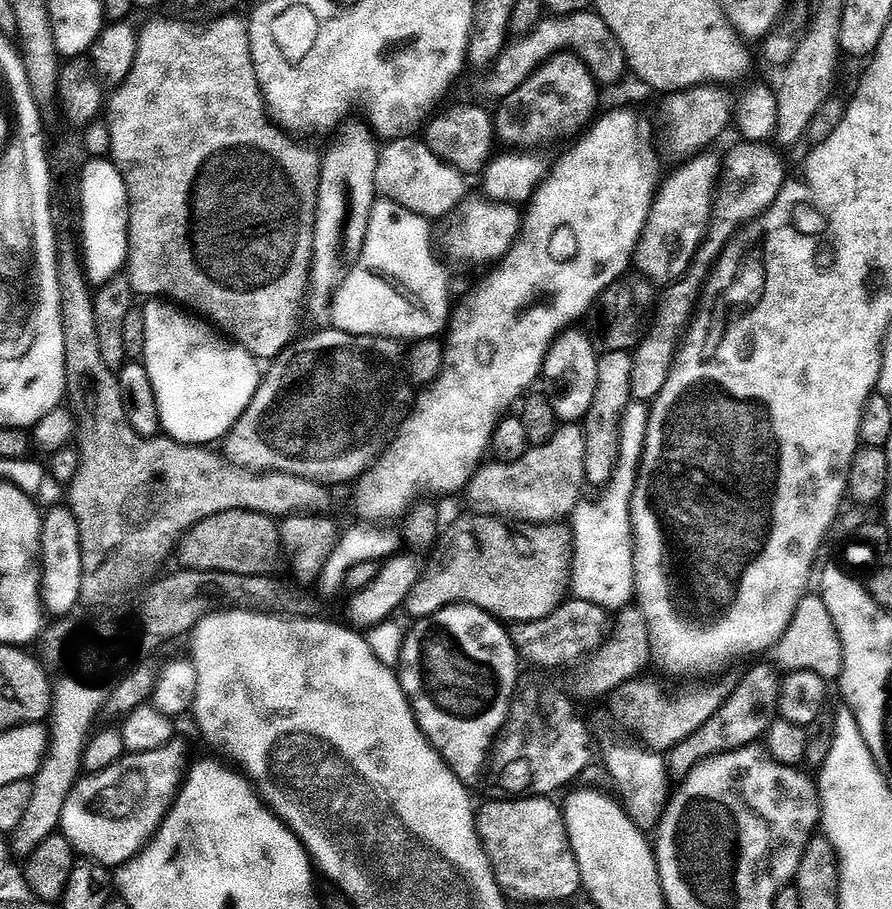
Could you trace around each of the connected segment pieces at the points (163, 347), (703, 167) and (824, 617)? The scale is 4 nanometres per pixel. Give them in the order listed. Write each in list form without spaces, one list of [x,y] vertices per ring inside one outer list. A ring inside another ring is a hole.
[[[152,298],[145,304],[142,313],[146,348],[142,363],[156,395],[161,429],[180,444],[208,446],[211,440],[219,441],[257,399],[262,388],[261,365],[245,348],[214,330],[211,323],[185,314],[175,303]]]
[[[704,150],[689,157],[690,160],[669,178],[667,175],[653,199],[645,219],[643,237],[633,256],[633,265],[641,277],[655,285],[670,286],[683,278],[707,237],[724,176],[724,158],[714,151]]]
[[[805,594],[800,599],[792,620],[774,645],[775,652],[777,664],[775,667],[784,668],[785,673],[813,672],[823,676],[828,682],[835,681],[839,677],[840,663],[842,663],[840,633],[837,632],[821,595]]]

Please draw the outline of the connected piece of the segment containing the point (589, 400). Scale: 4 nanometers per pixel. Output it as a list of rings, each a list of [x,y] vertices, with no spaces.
[[[565,330],[556,338],[555,344],[544,359],[542,380],[548,391],[546,403],[552,408],[557,421],[575,424],[583,421],[592,407],[598,386],[598,366],[600,361],[592,337],[587,331]]]

